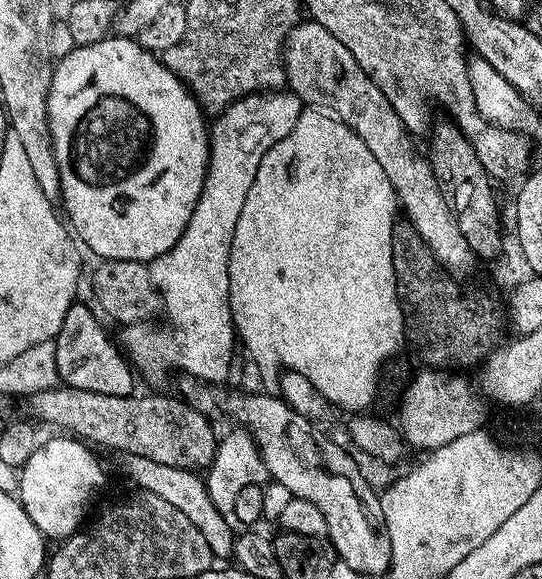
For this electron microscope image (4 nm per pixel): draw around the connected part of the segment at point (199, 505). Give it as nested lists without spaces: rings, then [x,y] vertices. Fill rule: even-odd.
[[[126,456],[125,473],[134,481],[134,486],[140,487],[144,492],[159,495],[159,499],[167,499],[171,507],[176,507],[199,527],[199,535],[207,539],[207,547],[211,547],[214,558],[228,558],[233,551],[235,540],[235,529],[229,526],[230,518],[219,511],[208,494],[208,487],[205,485],[205,477],[200,472],[191,469],[180,469],[179,467],[167,467],[163,463],[155,463],[146,457]]]

